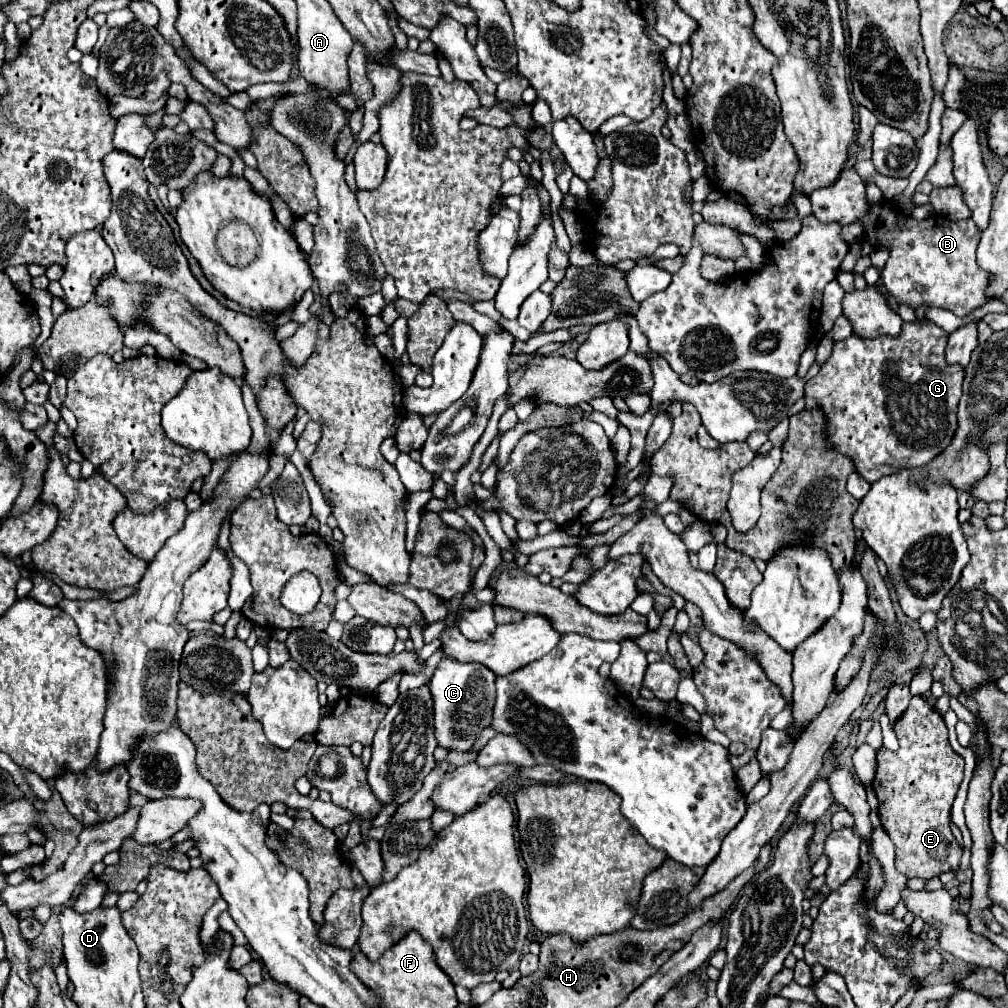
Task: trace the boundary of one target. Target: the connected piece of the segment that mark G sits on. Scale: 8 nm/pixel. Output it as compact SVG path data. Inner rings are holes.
M933 322L903 324L897 338L879 336L861 340L849 336L833 344L831 358L821 366L819 374L805 384L805 396L815 398L827 416L829 444L855 464L855 470L867 480L877 482L881 476L905 468L925 466L941 454L957 428L957 404L961 398L961 384L965 378L963 368L945 362L947 332Z

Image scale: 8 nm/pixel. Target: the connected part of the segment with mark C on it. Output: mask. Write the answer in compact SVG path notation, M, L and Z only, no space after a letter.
M441 660L429 682L429 688L433 694L433 728L437 732L437 744L451 752L467 752L469 748L473 748L475 738L485 728L491 726L493 700L495 700L495 674L483 664L463 664L455 660Z

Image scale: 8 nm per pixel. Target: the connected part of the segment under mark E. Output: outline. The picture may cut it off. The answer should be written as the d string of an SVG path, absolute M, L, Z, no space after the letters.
M921 696L911 698L909 708L895 724L899 750L877 752L877 774L871 782L879 800L879 818L897 848L895 866L907 878L931 880L943 872L955 872L961 860L961 846L951 834L951 806L963 780L963 758L953 752L947 740L947 726L941 714Z

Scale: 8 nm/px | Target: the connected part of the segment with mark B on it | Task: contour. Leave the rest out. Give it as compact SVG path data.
M853 166L841 172L835 186L817 190L809 196L817 220L823 224L837 222L841 226L859 222L863 226L863 242L873 248L889 250L883 280L887 292L899 304L907 304L913 310L919 306L943 308L951 310L955 316L967 316L987 302L985 288L989 284L989 274L983 272L975 260L979 230L971 218L959 222L937 214L931 214L925 220L915 220L913 216L903 218L895 202L881 200L877 204L867 204L865 198L865 184Z

